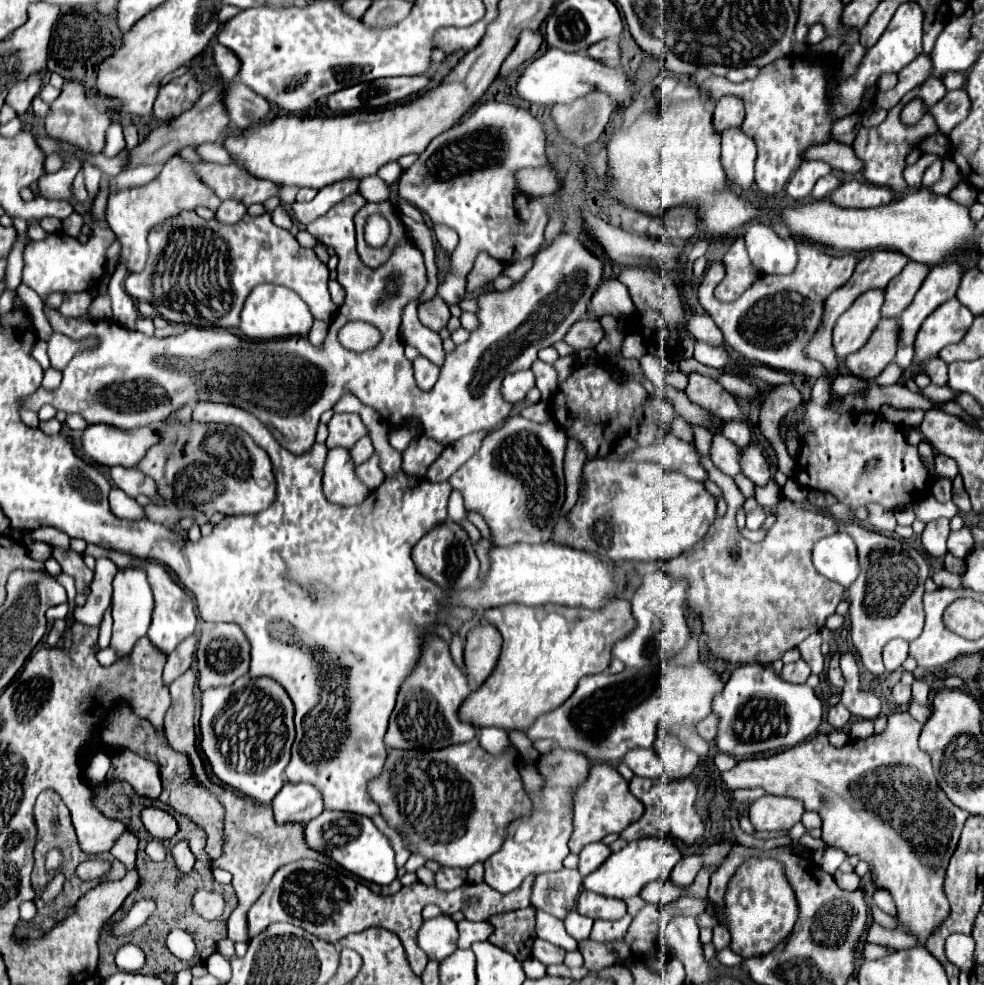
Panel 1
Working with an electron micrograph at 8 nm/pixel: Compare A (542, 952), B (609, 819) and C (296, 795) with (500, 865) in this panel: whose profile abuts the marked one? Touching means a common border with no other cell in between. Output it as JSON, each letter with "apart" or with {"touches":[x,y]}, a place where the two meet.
{"A":"apart","B":{"touches":[581,784]},"C":"apart"}

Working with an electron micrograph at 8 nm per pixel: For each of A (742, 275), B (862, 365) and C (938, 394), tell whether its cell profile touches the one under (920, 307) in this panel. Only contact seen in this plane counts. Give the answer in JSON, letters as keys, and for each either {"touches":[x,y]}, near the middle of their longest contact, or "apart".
{"A":"apart","B":{"touches":[899,331]},"C":"apart"}

